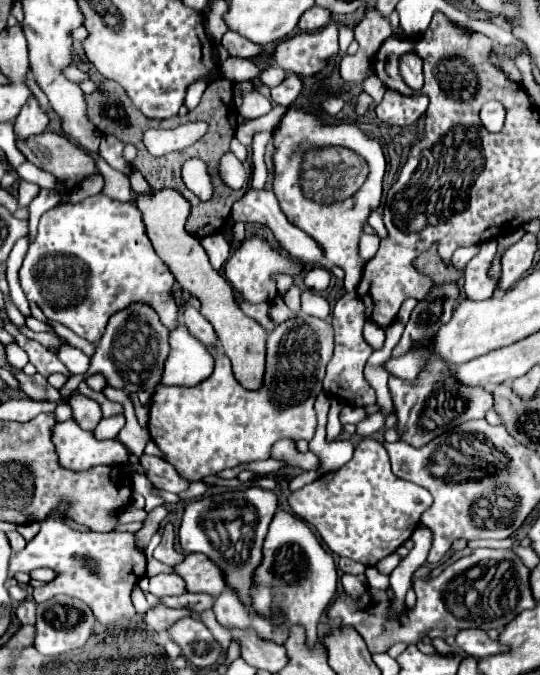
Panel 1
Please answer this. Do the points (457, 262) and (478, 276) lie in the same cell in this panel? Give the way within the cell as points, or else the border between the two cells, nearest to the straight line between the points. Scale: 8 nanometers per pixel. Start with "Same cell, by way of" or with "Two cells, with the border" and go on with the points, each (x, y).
Two cells, with the border (462, 272), (465, 271), (468, 262), (479, 252), (479, 245)

